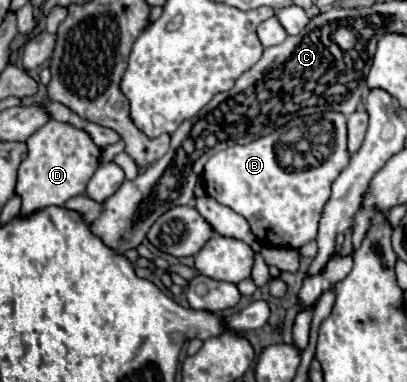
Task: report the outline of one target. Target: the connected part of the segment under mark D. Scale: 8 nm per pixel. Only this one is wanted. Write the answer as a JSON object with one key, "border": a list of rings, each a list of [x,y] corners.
{"border":[[[50,119],[28,139],[26,157],[26,189],[16,189],[22,197],[22,215],[44,209],[48,205],[64,205],[70,197],[84,193],[88,179],[100,167],[100,147],[92,137],[70,123]]]}

